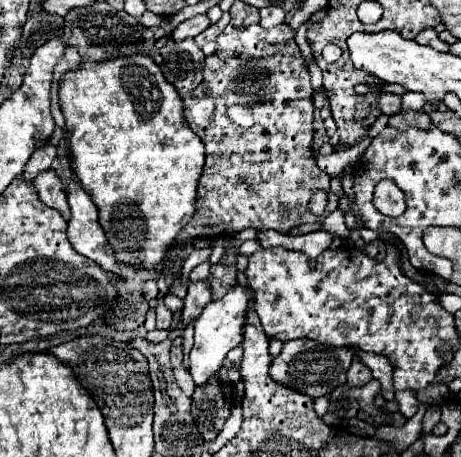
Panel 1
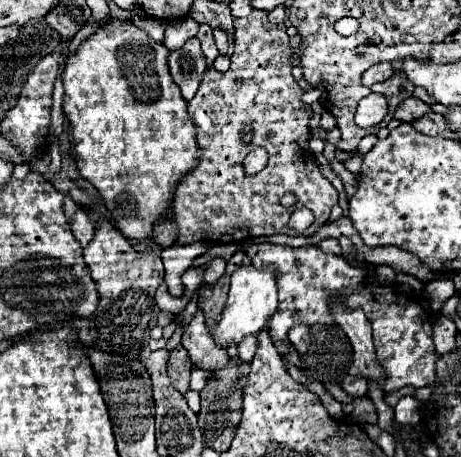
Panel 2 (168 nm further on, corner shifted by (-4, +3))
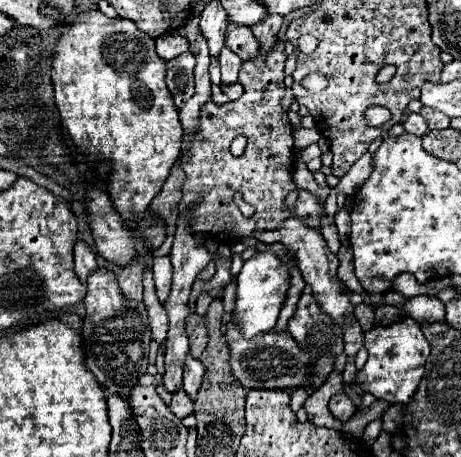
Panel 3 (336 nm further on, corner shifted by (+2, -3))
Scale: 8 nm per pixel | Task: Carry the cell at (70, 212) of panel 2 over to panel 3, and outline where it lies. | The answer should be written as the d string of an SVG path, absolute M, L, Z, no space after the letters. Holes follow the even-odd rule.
M77 240L75 242L75 248L73 248L73 256L75 256L75 272L77 276L81 278L81 282L85 284L87 280L87 274L97 268L97 262L95 262L95 252L91 250L91 246L83 240Z

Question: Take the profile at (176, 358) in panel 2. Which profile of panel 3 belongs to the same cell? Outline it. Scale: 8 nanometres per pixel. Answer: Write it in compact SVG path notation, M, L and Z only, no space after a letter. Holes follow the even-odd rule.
M179 388L179 390L175 390L173 394L171 394L171 412L175 414L175 416L179 416L179 418L185 418L191 410L193 410L193 400L189 400L189 396L185 394L185 390L183 388Z

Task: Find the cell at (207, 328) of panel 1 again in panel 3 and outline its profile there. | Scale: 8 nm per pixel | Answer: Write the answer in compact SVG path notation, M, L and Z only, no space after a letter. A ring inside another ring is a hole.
M257 252L243 264L237 276L237 300L233 318L245 338L273 330L289 288L289 268L273 252Z

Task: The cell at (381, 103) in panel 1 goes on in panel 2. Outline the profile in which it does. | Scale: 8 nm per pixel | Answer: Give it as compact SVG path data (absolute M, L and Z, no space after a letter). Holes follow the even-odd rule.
M411 96L411 98L407 98L405 102L399 104L399 108L395 112L395 118L401 120L401 122L415 122L415 120L423 118L429 112L433 112L433 110L425 102L421 102L419 98Z

